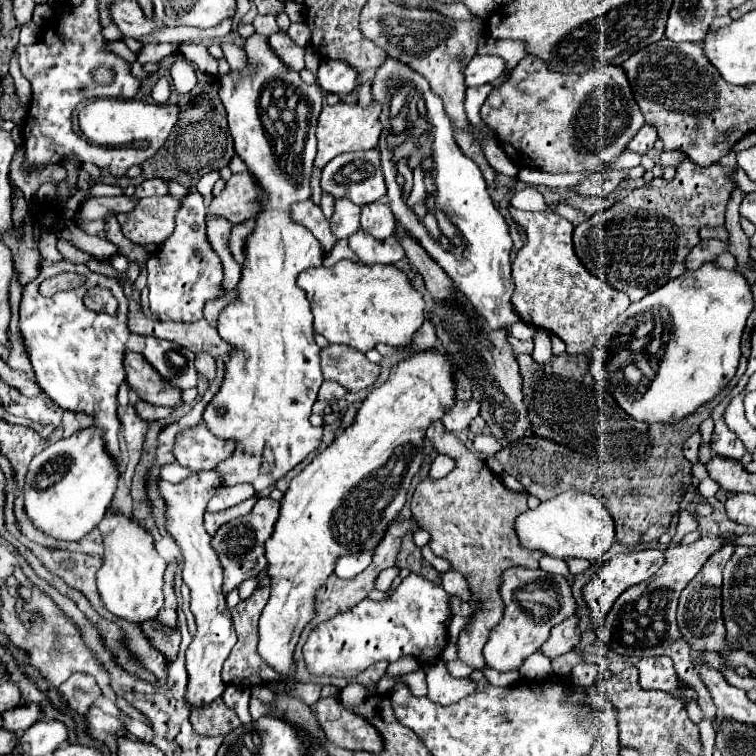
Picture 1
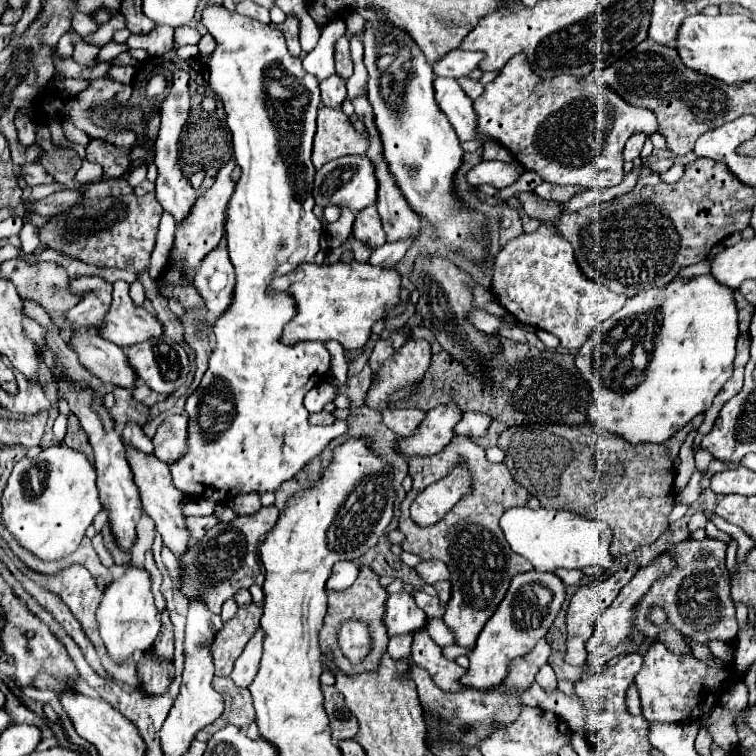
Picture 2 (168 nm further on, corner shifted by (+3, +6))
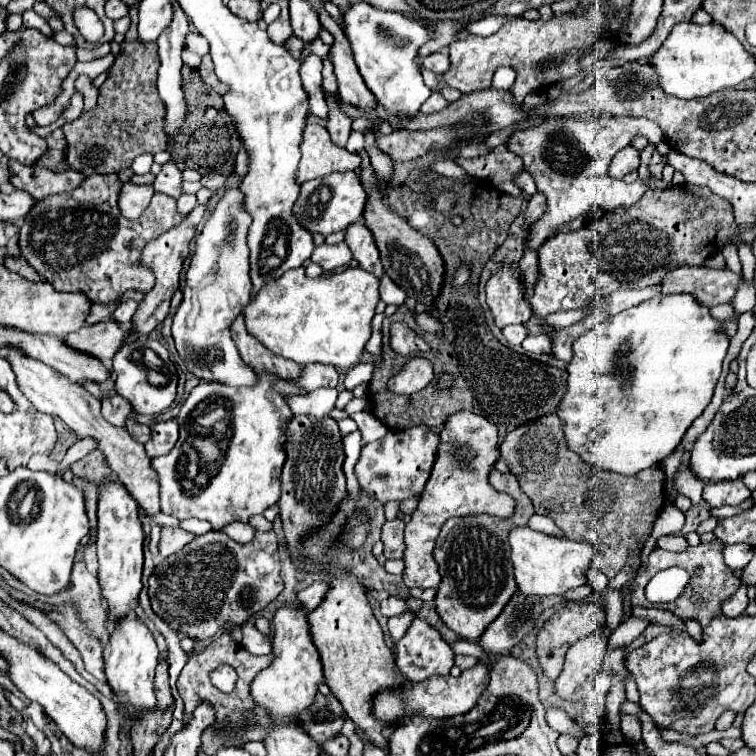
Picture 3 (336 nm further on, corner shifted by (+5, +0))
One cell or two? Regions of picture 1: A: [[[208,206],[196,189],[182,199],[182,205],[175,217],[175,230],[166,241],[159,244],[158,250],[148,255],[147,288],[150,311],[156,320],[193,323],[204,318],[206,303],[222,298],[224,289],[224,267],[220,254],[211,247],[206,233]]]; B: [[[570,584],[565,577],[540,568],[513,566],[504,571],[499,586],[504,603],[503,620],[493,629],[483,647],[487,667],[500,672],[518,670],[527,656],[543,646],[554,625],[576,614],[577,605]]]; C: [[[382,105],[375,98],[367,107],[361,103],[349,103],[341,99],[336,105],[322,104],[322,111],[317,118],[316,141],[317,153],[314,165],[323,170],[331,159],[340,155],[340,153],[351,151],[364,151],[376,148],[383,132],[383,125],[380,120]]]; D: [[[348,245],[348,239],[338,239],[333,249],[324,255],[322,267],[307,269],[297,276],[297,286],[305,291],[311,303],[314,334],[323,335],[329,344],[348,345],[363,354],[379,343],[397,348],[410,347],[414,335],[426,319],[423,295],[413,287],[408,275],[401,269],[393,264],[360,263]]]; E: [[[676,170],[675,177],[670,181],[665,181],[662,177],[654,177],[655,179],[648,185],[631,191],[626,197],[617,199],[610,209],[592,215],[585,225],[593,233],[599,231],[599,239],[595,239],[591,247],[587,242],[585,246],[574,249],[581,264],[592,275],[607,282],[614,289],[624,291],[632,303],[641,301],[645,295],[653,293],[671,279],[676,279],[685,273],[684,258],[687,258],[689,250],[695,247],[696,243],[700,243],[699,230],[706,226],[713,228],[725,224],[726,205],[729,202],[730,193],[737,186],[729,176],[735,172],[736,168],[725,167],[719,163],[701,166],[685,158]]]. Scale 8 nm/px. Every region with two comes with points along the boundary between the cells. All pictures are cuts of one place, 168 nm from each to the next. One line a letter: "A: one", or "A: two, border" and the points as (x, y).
A: one
B: one
C: one
D: two, border (358, 262), (356, 260), (341, 259), (331, 266), (322, 266)
E: one

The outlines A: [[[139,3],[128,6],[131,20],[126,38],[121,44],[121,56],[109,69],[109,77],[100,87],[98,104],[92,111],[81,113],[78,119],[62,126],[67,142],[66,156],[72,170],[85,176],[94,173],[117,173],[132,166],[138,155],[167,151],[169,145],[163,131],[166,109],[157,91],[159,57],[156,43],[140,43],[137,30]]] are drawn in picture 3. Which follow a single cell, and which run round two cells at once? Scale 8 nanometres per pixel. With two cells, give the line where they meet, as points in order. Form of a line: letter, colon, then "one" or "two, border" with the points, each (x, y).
A: one

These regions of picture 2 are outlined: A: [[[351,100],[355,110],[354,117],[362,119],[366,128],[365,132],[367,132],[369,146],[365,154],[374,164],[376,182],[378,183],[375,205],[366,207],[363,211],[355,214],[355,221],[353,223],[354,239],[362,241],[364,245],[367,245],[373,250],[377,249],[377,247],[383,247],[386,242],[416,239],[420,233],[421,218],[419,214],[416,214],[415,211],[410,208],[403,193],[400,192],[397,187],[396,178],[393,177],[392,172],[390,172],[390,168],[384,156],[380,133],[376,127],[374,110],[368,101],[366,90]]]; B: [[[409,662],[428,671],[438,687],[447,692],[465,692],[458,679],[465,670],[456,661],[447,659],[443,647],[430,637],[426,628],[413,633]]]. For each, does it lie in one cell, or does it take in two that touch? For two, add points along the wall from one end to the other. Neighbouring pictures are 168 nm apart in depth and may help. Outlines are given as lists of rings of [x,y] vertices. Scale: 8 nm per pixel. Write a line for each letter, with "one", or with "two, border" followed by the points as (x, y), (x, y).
A: two, border (375, 205), (381, 223), (386, 241)
B: one

